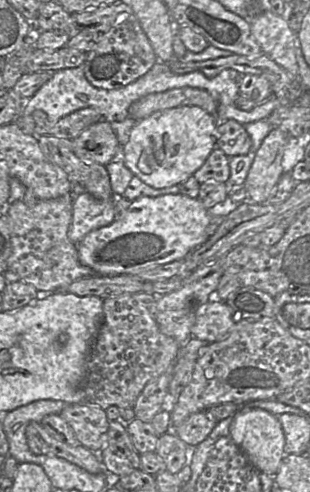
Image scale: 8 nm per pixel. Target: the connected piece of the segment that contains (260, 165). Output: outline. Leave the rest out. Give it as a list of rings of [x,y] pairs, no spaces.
[[[274,127],[255,152],[245,183],[248,202],[264,205],[283,174],[282,158],[290,135]]]

